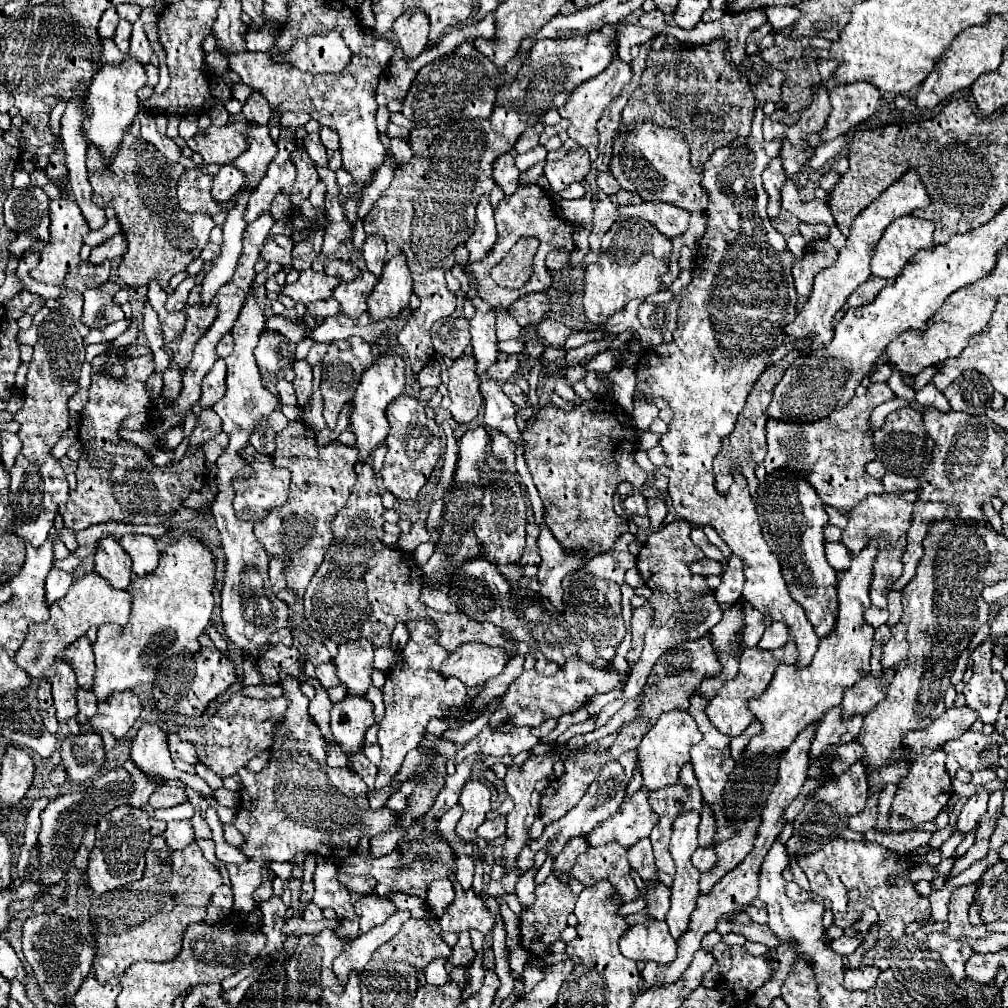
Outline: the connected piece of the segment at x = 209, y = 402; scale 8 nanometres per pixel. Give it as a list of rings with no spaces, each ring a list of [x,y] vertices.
[[[218,358],[214,368],[202,380],[202,396],[200,396],[202,408],[214,406],[216,400],[224,396],[224,392],[226,392],[226,364],[222,358]]]

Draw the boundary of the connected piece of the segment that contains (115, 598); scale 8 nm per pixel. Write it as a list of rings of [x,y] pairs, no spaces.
[[[86,572],[74,580],[68,594],[62,600],[50,604],[50,618],[40,624],[40,630],[28,630],[28,636],[20,650],[16,652],[16,664],[24,668],[32,678],[42,678],[44,672],[52,666],[54,658],[74,640],[78,640],[90,626],[100,626],[106,622],[126,624],[130,616],[130,592],[110,588],[96,572]]]

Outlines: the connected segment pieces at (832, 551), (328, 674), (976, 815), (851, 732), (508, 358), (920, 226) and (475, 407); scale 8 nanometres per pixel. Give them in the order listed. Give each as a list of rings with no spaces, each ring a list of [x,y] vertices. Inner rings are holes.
[[[826,542],[826,558],[828,558],[830,566],[834,566],[836,572],[842,572],[842,570],[846,570],[850,566],[852,552],[842,542],[836,542],[836,544]]]
[[[326,662],[326,664],[316,666],[316,678],[320,680],[320,684],[322,684],[326,690],[340,684],[340,680],[338,680],[338,676],[336,676],[336,672],[334,672],[334,664],[332,664],[332,662]]]
[[[980,790],[978,794],[968,798],[968,802],[964,804],[964,808],[962,808],[960,816],[958,816],[958,830],[962,830],[962,832],[974,830],[974,826],[980,820],[980,816],[986,812],[988,798],[990,798],[988,790]]]
[[[830,708],[826,712],[826,720],[818,726],[816,738],[810,748],[812,758],[820,758],[826,752],[828,744],[840,744],[840,742],[850,742],[858,736],[862,728],[862,716],[852,716],[850,720],[842,720],[842,708]]]
[[[500,352],[500,354],[498,354],[496,364],[492,364],[492,366],[486,370],[486,374],[490,374],[490,376],[492,376],[492,380],[506,382],[506,380],[510,380],[510,378],[512,378],[512,376],[518,372],[518,368],[520,368],[518,356]]]
[[[902,216],[894,220],[882,234],[874,256],[872,274],[880,278],[896,278],[904,266],[912,262],[918,250],[934,246],[934,224],[916,216]]]
[[[462,354],[454,364],[450,366],[450,414],[456,422],[468,424],[476,418],[480,406],[482,406],[482,394],[478,388],[478,374],[476,374],[476,360],[470,354]]]

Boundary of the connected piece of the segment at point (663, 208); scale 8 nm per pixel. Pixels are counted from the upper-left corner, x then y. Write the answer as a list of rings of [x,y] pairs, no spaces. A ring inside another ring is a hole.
[[[640,202],[636,206],[618,206],[618,214],[640,216],[670,238],[682,236],[688,230],[688,222],[690,222],[690,212],[664,202]]]

